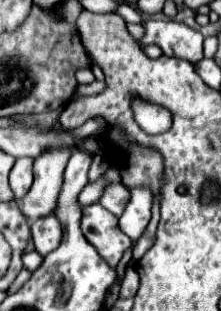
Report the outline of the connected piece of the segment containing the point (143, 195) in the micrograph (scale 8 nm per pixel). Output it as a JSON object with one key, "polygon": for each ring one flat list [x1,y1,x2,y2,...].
{"polygon":[[130,187,128,191,130,191,130,201,128,201,124,213,120,215,120,229,132,241,136,241,144,233,144,229,152,217,150,209,152,209,154,193,150,187]]}

